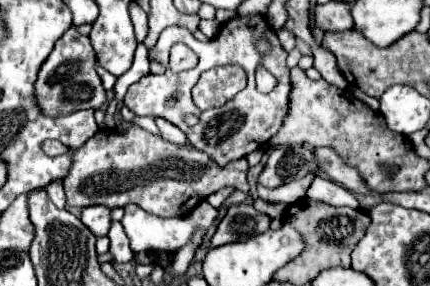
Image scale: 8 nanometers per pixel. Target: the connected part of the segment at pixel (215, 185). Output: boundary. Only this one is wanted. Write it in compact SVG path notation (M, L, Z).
M133 126L123 134L117 130L99 130L89 142L77 148L63 186L69 206L85 208L91 204L103 204L117 208L133 202L149 214L175 218L187 216L199 202L225 186L247 192L247 170L249 164L245 158L233 160L227 166L217 166L191 144L177 146Z

